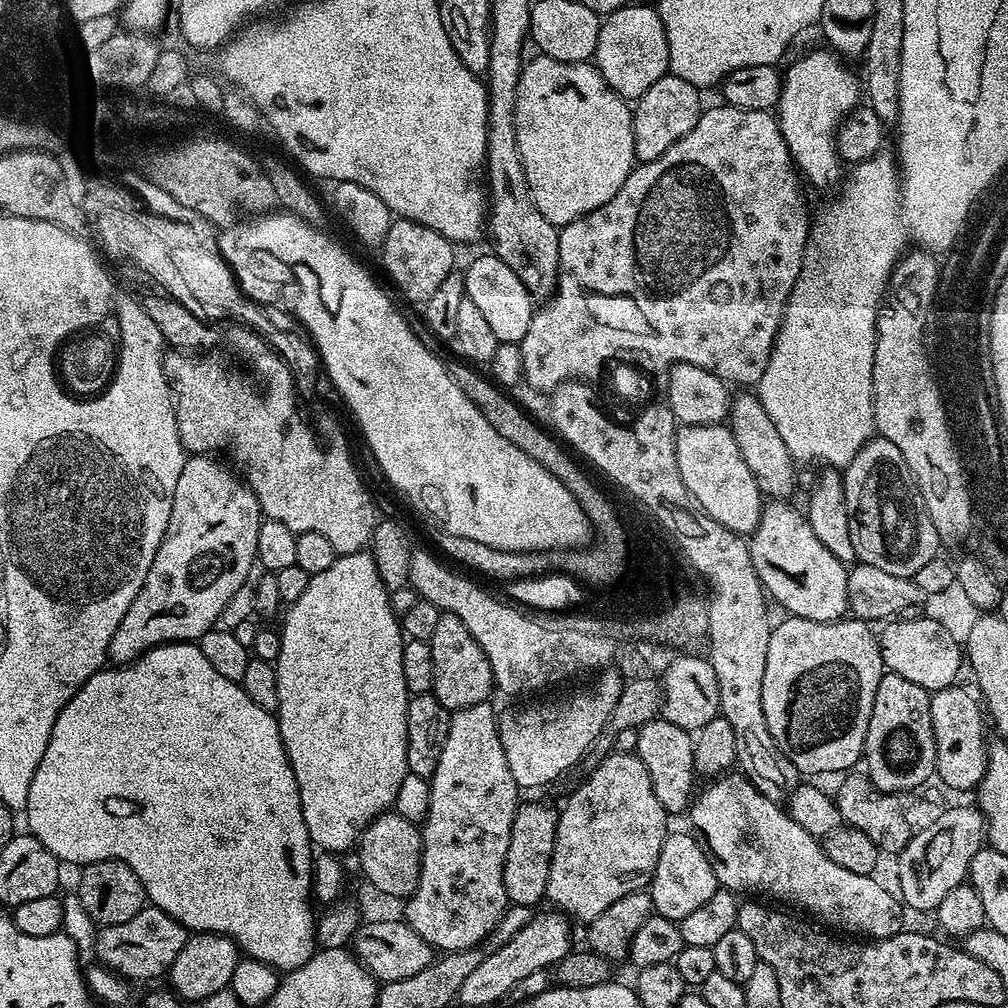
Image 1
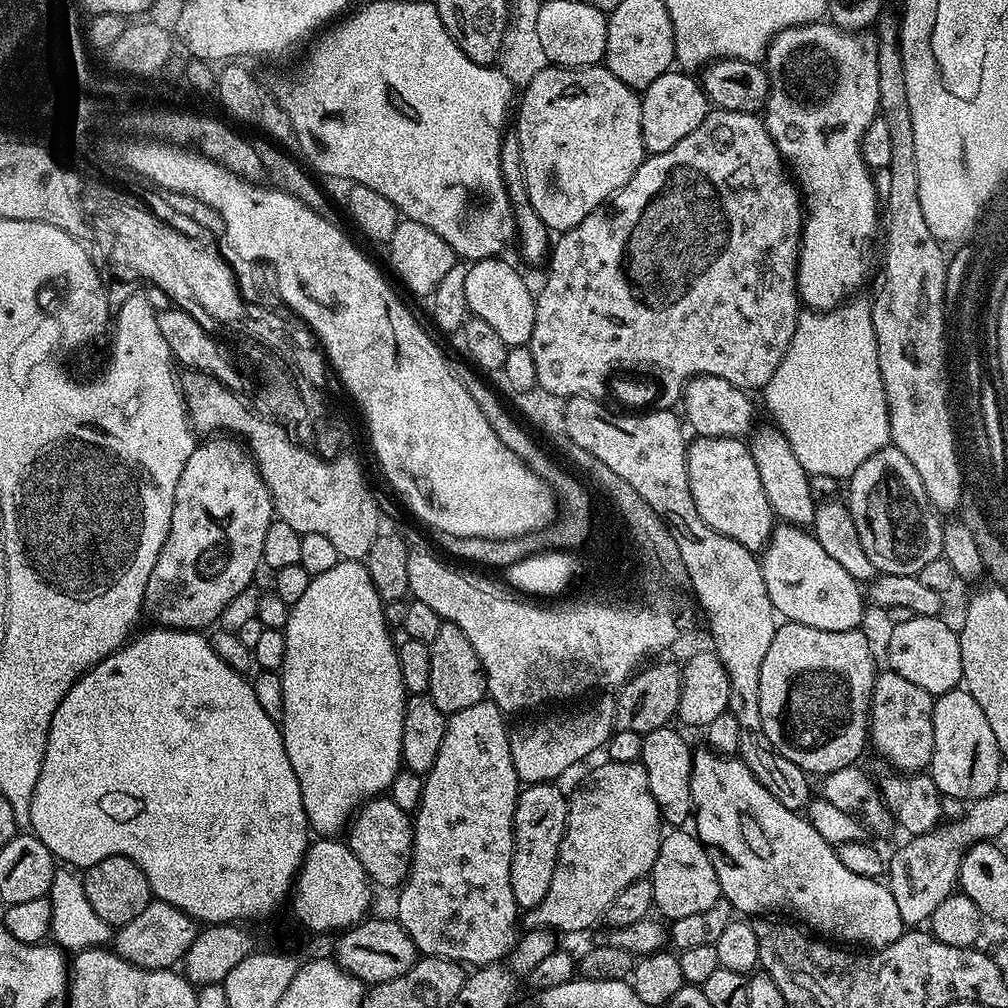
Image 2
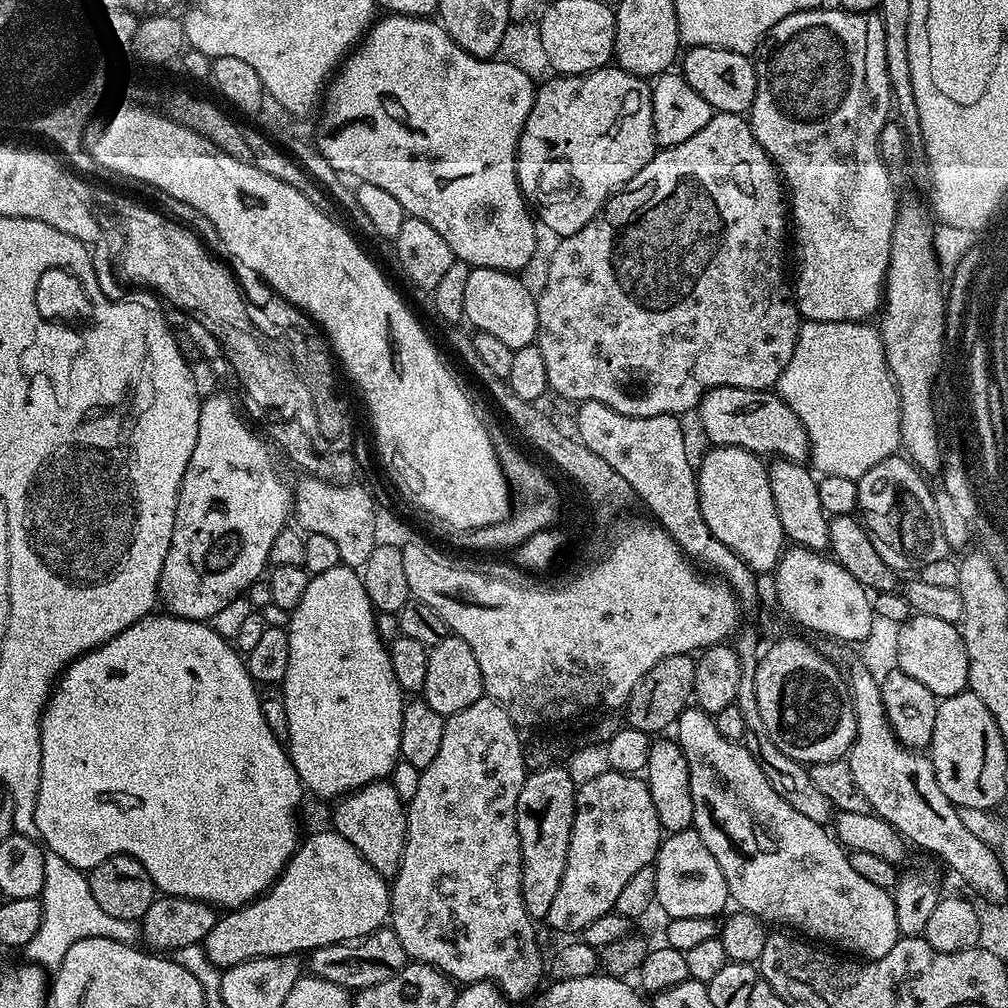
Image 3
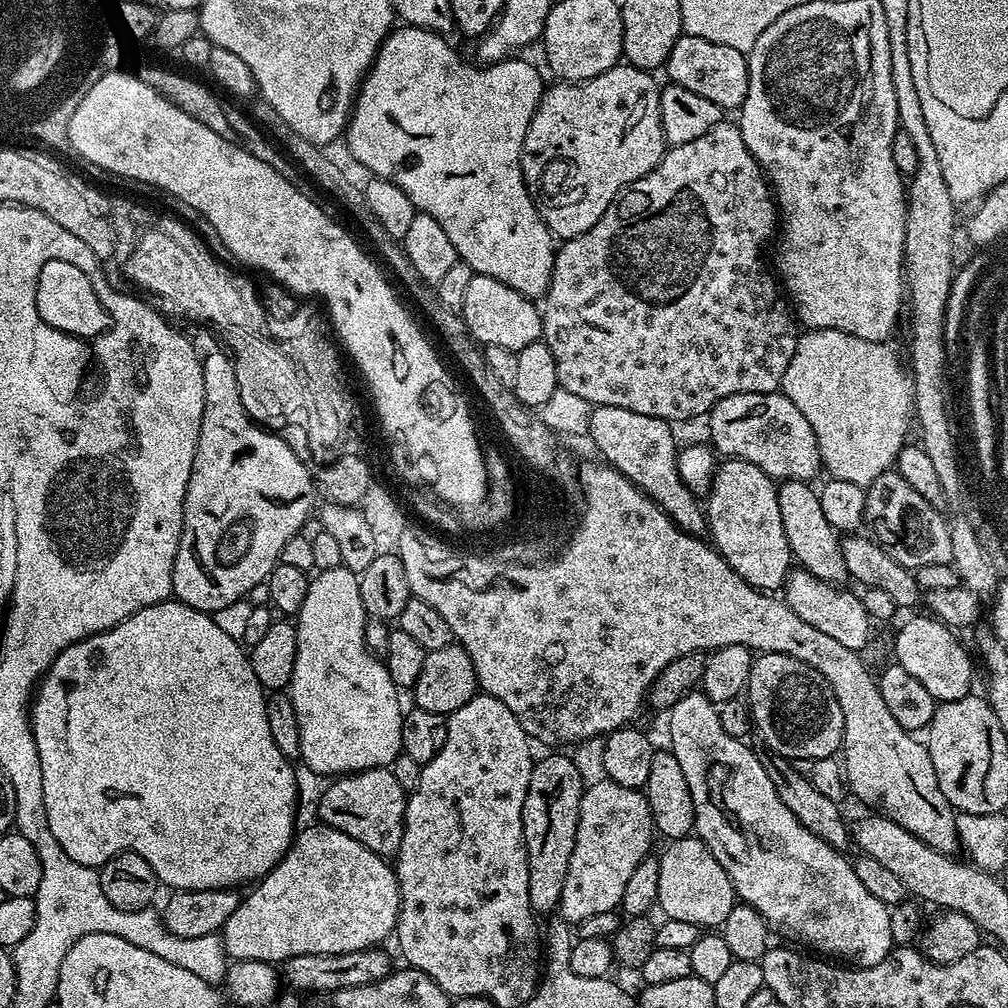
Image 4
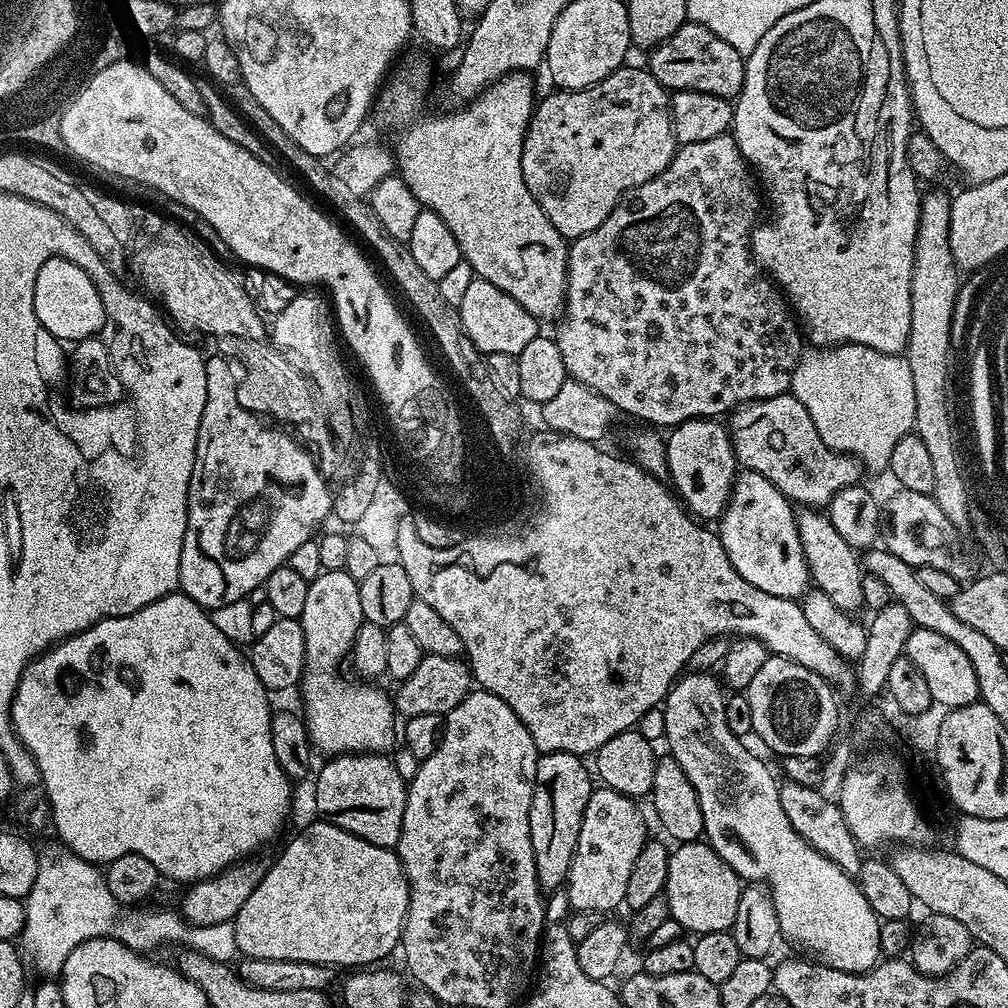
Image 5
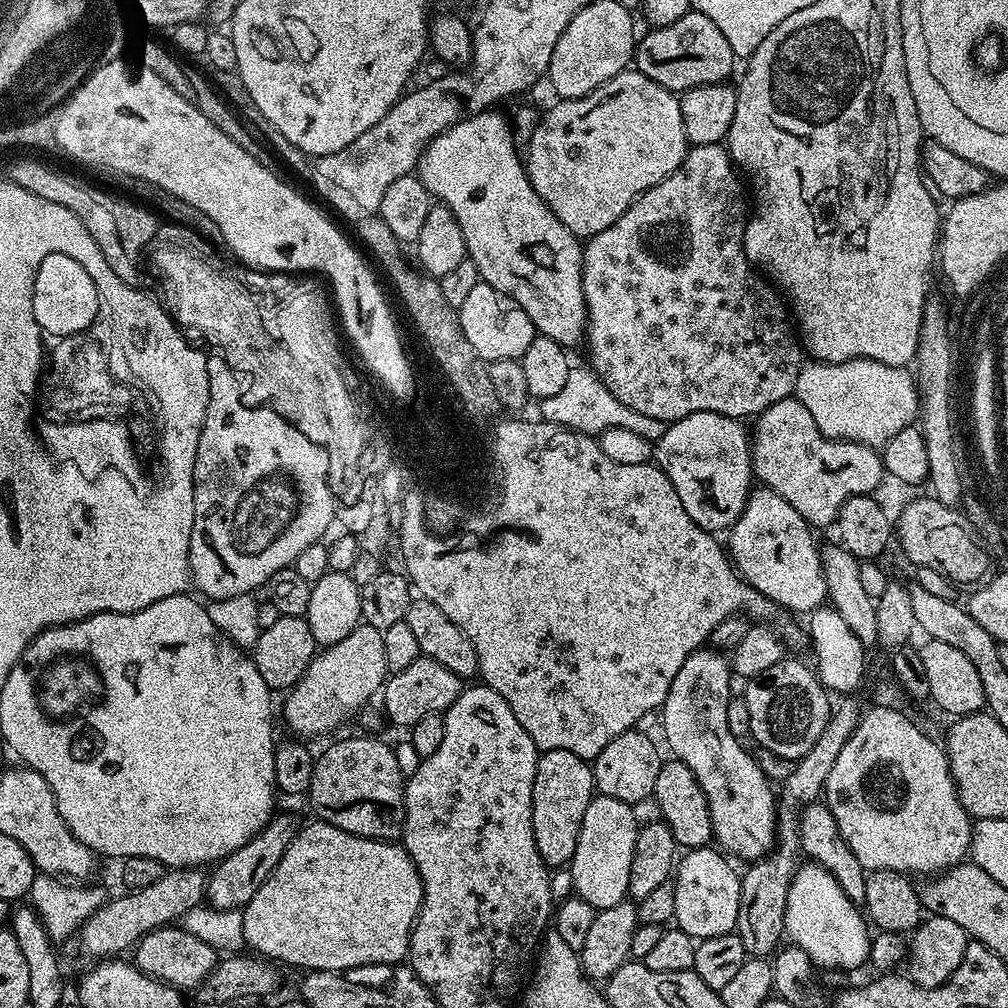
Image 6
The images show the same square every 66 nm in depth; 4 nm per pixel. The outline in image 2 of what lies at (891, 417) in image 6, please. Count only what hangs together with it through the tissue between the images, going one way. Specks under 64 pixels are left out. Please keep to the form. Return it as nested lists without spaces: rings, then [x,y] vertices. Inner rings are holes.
[[[849,299],[828,312],[801,311],[786,354],[778,370],[774,370],[774,378],[762,389],[764,404],[776,419],[775,425],[790,442],[790,450],[794,450],[809,477],[829,476],[838,482],[847,481],[870,454],[889,447],[892,438],[888,403],[878,370],[872,305],[867,299],[860,299]]]

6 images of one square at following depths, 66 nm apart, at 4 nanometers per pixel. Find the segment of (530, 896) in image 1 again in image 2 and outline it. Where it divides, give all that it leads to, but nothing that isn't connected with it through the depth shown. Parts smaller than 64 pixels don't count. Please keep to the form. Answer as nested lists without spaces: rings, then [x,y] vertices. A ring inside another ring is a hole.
[[[552,782],[529,784],[521,787],[520,795],[516,798],[510,886],[514,886],[514,902],[520,910],[538,906],[542,898],[546,898],[546,890],[550,890],[550,880],[554,878],[558,850],[562,846],[562,838],[568,825],[569,802],[569,797],[563,796],[556,787]]]

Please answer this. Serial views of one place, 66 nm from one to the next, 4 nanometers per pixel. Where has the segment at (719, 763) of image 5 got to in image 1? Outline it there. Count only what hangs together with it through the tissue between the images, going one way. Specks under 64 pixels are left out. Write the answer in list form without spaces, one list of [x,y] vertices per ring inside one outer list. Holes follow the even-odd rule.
[[[725,774],[717,776],[698,795],[690,805],[691,827],[702,837],[702,843],[712,861],[712,869],[719,887],[729,888],[731,892],[743,894],[753,892],[753,897],[768,898],[773,896],[781,905],[797,904],[805,908],[812,916],[825,920],[827,927],[841,928],[844,932],[853,932],[853,937],[881,940],[898,934],[905,927],[904,912],[901,901],[892,896],[876,881],[875,875],[863,876],[854,874],[854,870],[846,870],[846,866],[838,866],[838,862],[830,862],[824,852],[823,843],[811,836],[777,801],[761,794],[748,777],[743,774]]]

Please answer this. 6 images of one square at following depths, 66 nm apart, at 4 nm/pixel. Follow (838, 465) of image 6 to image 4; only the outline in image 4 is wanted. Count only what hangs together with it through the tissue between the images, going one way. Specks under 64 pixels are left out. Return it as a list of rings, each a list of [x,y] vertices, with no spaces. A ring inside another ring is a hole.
[[[777,390],[766,394],[730,394],[730,398],[722,398],[706,417],[708,432],[712,435],[711,445],[721,457],[734,460],[754,462],[758,470],[765,472],[777,482],[786,480],[815,481],[816,475],[821,475],[822,465],[820,451],[814,430],[810,422],[806,422],[806,414],[784,396],[783,391]]]

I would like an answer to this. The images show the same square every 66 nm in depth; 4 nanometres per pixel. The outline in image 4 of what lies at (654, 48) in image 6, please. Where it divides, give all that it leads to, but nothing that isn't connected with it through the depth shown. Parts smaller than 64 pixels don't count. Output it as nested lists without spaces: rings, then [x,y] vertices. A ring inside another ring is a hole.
[[[681,34],[670,50],[667,79],[671,83],[691,90],[701,98],[710,98],[718,107],[725,110],[739,110],[744,105],[748,93],[748,57],[734,50],[734,46],[722,46],[722,42],[706,42],[706,38]]]

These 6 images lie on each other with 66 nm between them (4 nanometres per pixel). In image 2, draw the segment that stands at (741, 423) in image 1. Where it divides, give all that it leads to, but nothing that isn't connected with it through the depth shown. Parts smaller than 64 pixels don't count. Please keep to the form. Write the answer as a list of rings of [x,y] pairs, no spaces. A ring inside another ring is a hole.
[[[770,426],[765,432],[753,431],[750,436],[750,451],[754,466],[758,466],[758,478],[762,478],[762,490],[766,490],[766,502],[770,502],[773,517],[777,521],[797,526],[811,526],[818,497],[812,493],[812,481],[802,462],[790,450],[790,442],[782,432]]]

